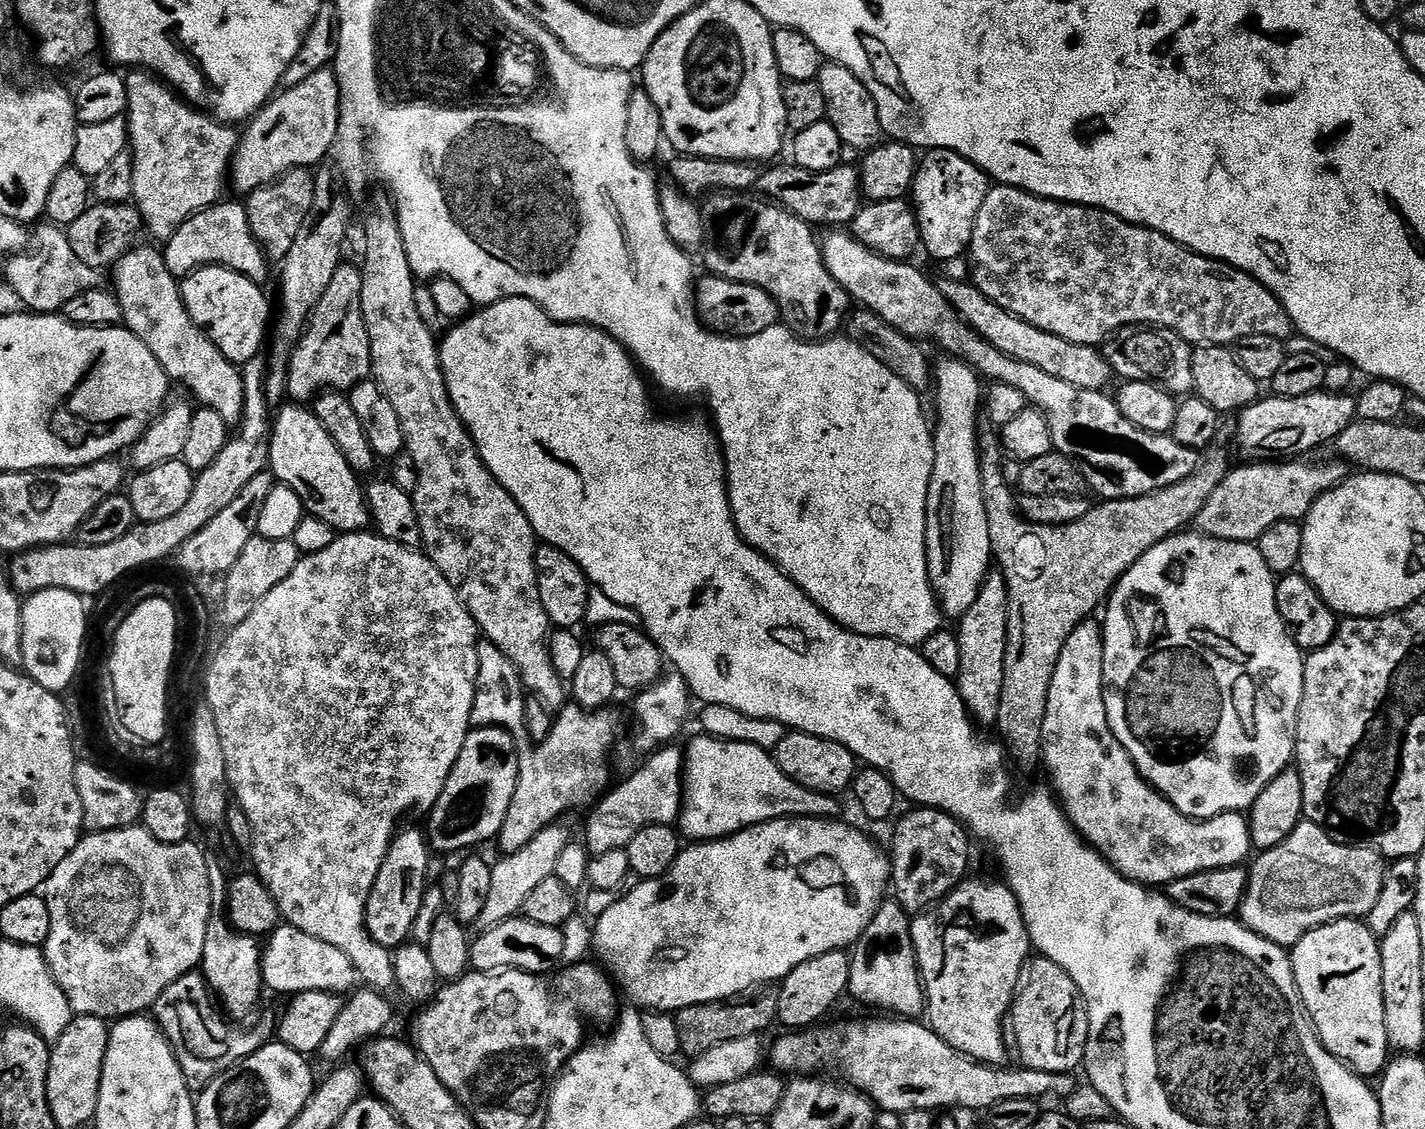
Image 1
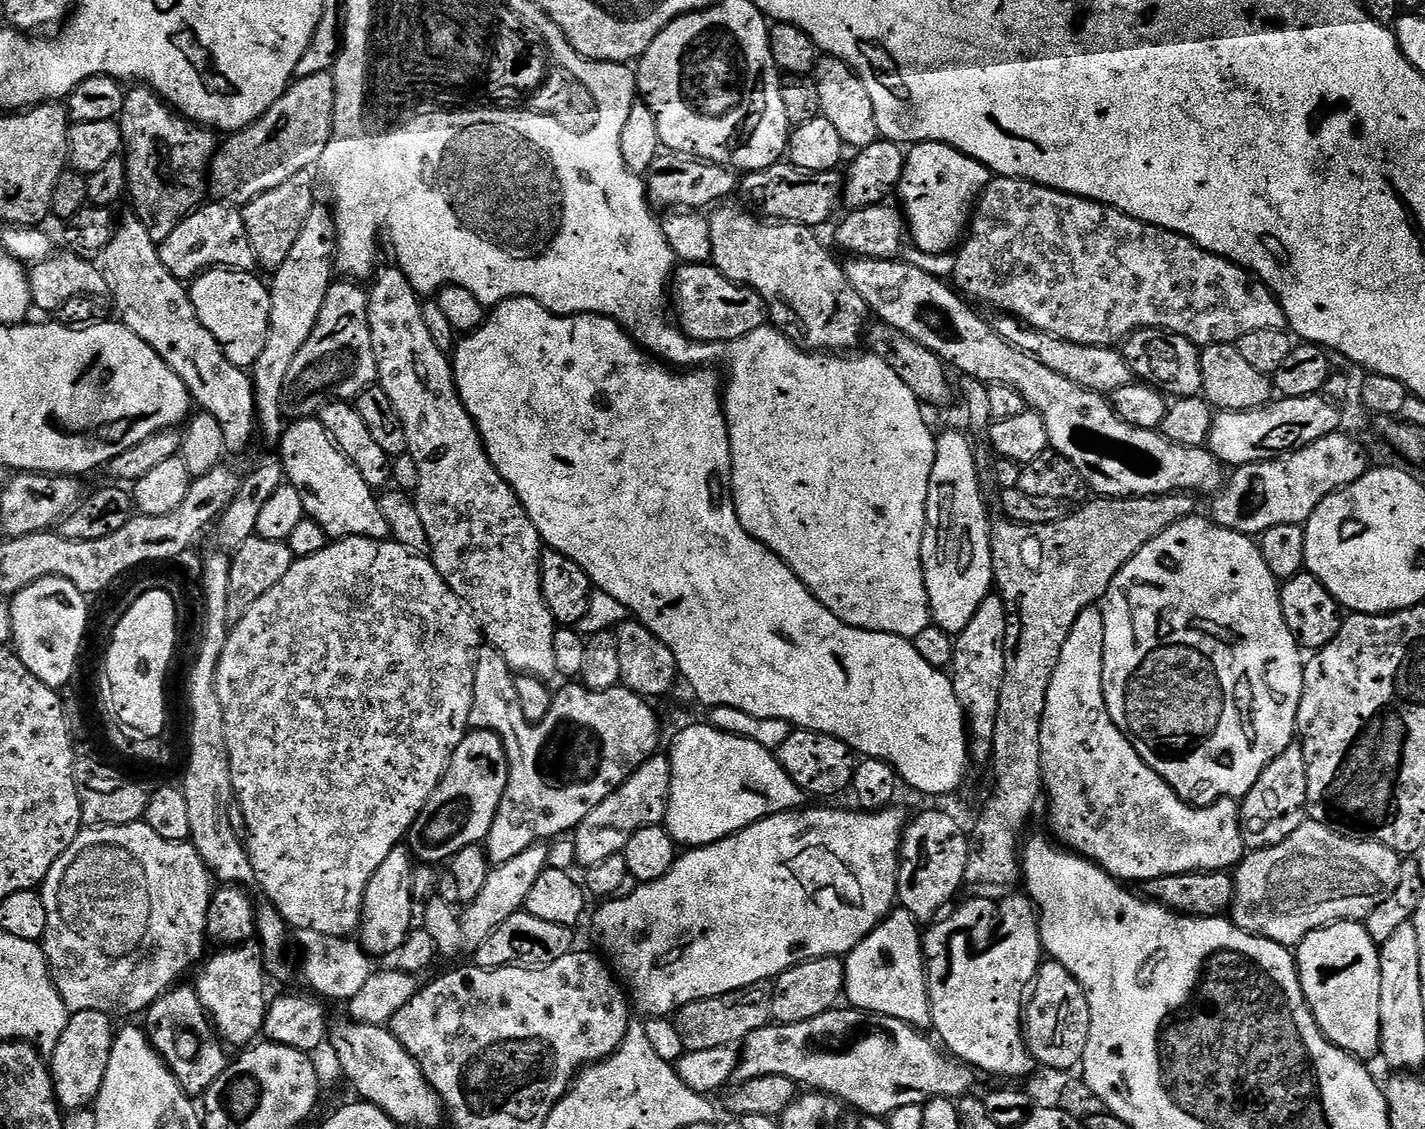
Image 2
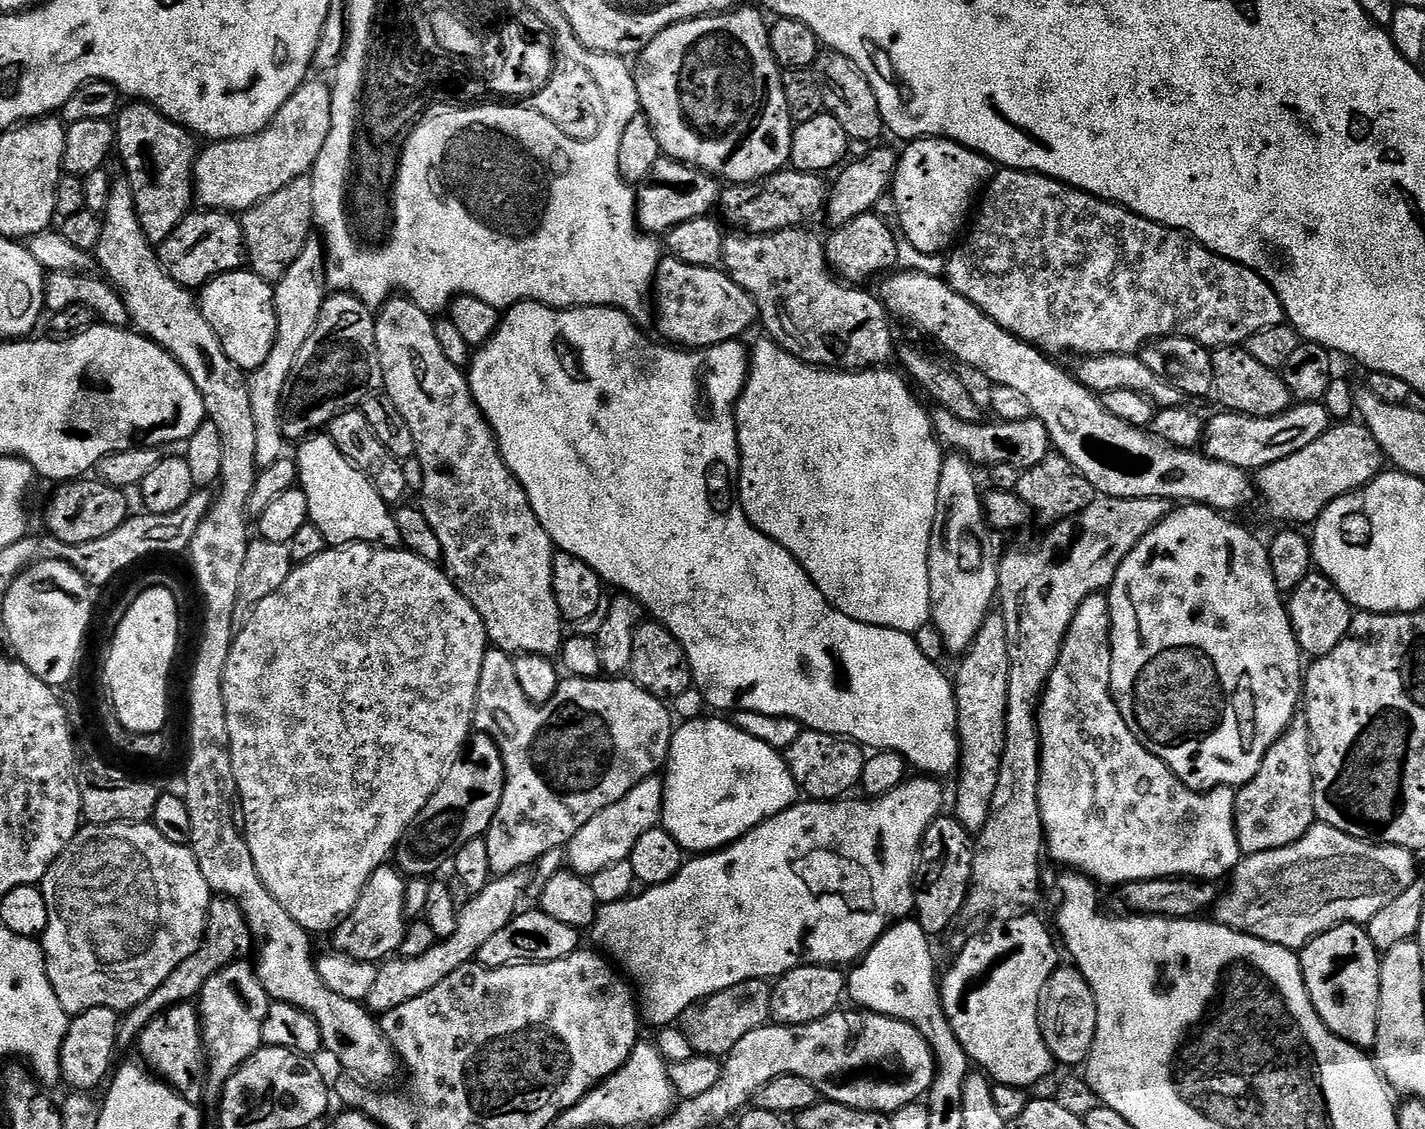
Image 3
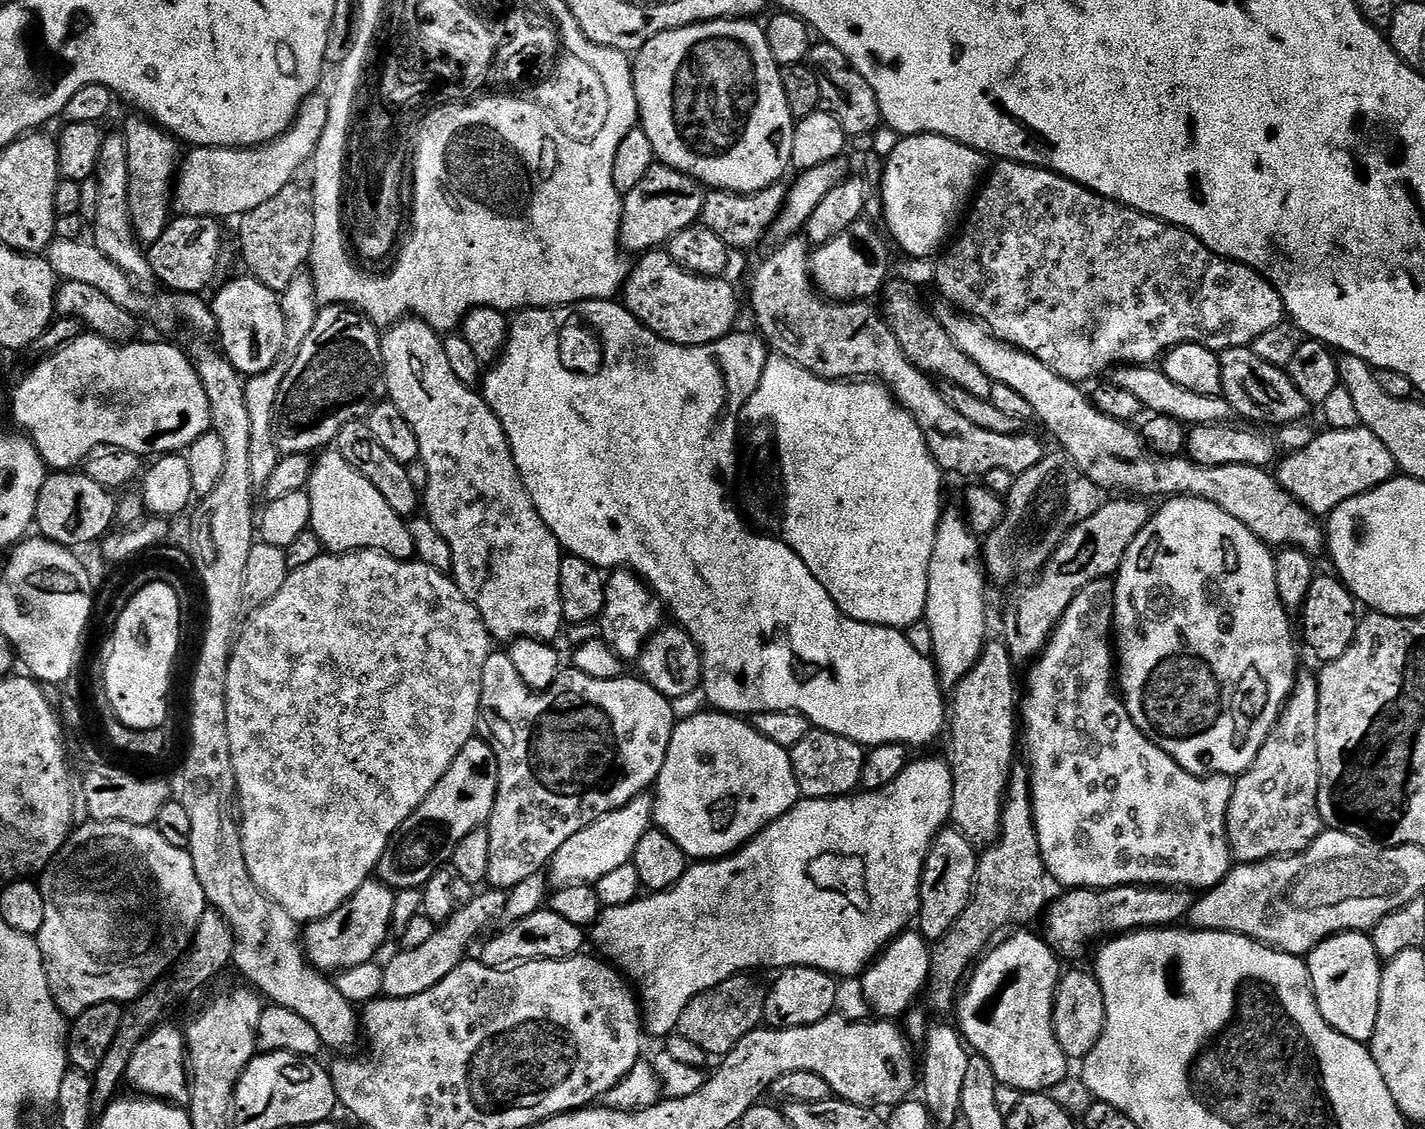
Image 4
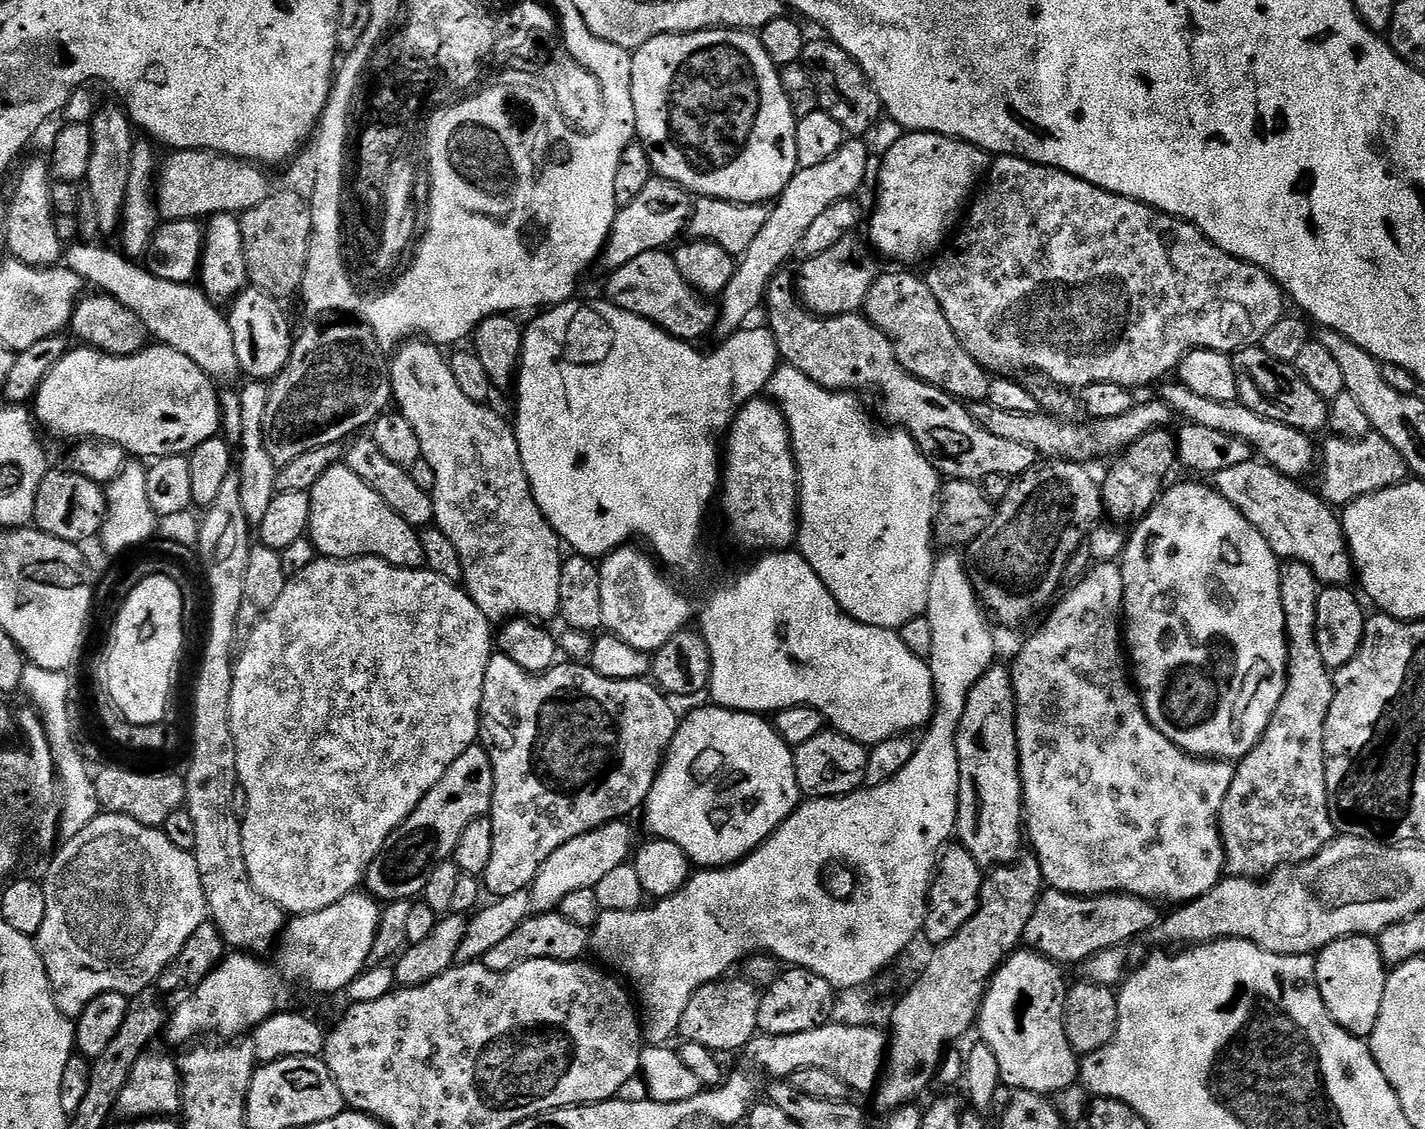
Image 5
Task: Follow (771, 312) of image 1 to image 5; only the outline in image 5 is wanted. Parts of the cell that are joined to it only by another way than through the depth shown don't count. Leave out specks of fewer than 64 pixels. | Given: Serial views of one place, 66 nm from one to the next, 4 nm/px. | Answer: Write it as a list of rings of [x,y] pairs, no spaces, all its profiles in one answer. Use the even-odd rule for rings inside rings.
[[[664,250],[641,254],[626,262],[626,266],[611,269],[609,276],[612,277],[608,280],[608,303],[630,314],[638,314],[638,318],[646,318],[674,338],[700,342],[696,340],[713,331],[718,319],[717,305],[695,292],[686,282],[686,278],[678,274],[675,255]]]

